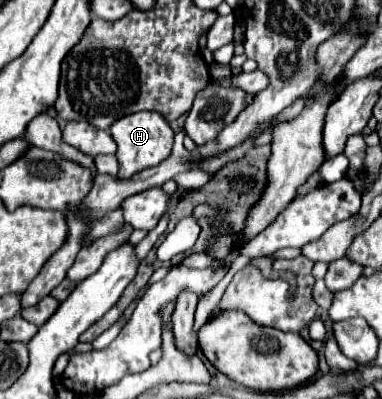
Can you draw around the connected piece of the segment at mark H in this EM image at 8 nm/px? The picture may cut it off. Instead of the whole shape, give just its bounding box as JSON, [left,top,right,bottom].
[111,112,175,178]

